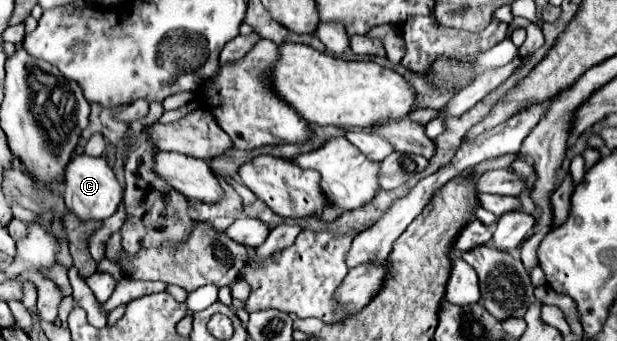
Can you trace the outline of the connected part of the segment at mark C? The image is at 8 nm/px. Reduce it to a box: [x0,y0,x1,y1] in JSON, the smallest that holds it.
[63,154,123,220]

